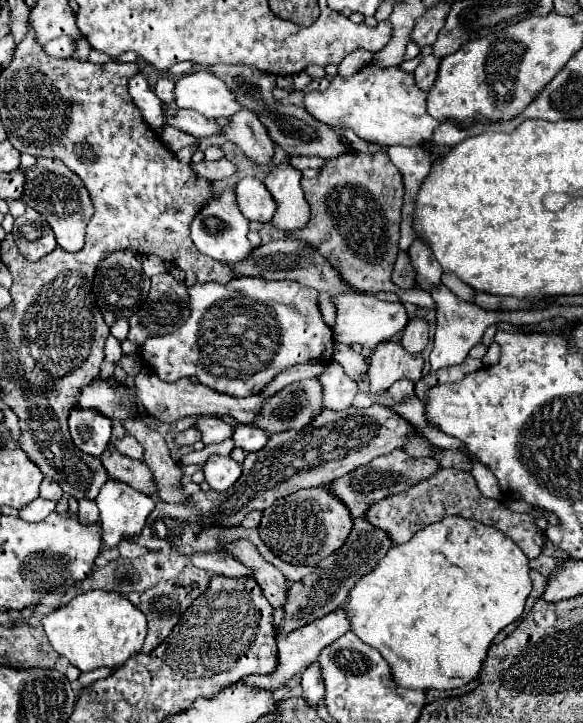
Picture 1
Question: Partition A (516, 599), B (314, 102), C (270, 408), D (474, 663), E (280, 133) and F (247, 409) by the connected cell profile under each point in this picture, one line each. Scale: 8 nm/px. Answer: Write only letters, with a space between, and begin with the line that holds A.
A D
B
C
E
F

